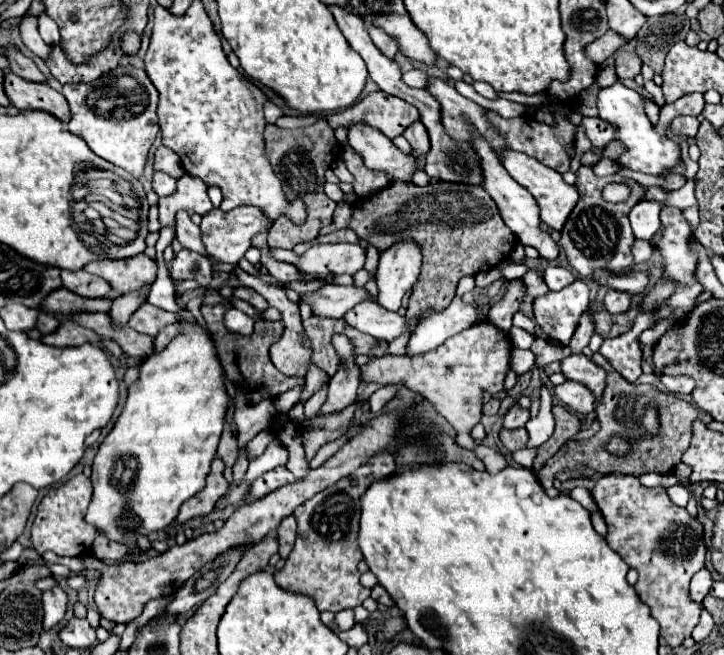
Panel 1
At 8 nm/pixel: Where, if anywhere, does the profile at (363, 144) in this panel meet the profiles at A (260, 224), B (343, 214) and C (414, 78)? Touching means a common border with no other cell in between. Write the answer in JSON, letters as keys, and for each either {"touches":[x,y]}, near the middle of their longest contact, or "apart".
{"A":"apart","B":"apart","C":"apart"}

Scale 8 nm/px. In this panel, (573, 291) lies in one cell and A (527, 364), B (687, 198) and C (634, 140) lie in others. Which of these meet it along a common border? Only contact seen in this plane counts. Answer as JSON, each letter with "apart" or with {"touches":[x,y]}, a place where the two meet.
{"A":"apart","B":"apart","C":"apart"}

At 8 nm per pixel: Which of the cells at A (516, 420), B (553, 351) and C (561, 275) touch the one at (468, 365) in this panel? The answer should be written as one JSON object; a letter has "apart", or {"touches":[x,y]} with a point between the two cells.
{"A":"apart","B":"apart","C":"apart"}

